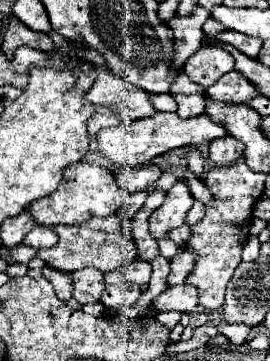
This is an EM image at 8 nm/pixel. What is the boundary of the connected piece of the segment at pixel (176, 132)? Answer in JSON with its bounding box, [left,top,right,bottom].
[97,112,225,168]

